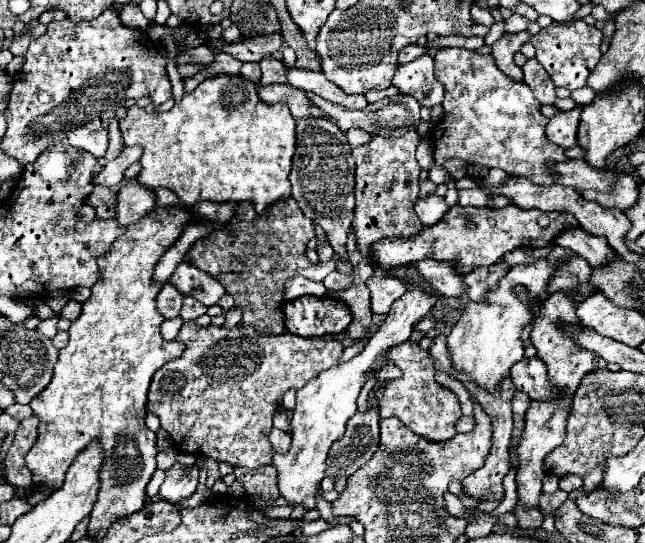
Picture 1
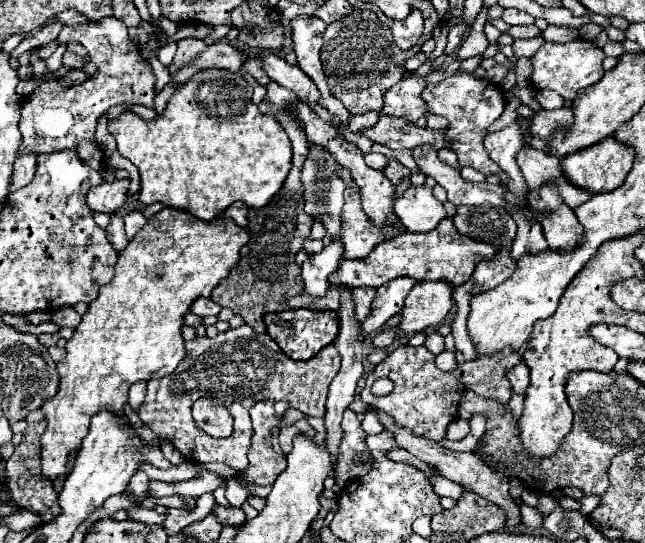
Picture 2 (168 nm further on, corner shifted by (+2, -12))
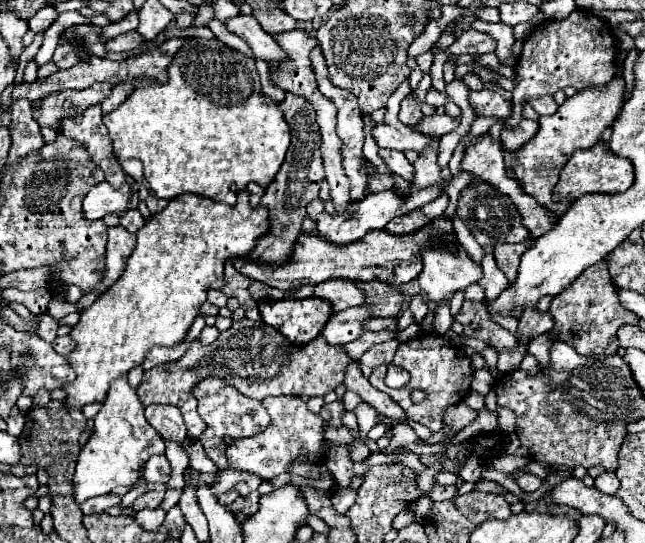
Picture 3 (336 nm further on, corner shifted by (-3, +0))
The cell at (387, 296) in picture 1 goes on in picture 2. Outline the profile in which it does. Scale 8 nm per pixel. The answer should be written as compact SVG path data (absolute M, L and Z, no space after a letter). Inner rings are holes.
M353 288L353 302L355 302L355 316L357 320L365 320L371 312L371 304L375 300L375 290L373 288Z

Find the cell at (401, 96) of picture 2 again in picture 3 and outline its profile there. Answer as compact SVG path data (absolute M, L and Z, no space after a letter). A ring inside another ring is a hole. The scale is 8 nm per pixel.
M406 96L402 100L402 108L400 108L400 114L398 114L400 122L410 126L410 128L416 128L416 124L422 120L422 112L420 112L420 102L414 100L412 96Z

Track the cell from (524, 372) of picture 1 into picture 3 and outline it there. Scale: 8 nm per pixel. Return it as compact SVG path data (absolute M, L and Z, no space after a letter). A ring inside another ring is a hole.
M464 300L462 310L460 314L454 316L454 320L464 326L464 332L470 338L484 340L494 350L514 350L518 346L518 340L508 330L504 330L492 320L492 316L486 312L484 302Z

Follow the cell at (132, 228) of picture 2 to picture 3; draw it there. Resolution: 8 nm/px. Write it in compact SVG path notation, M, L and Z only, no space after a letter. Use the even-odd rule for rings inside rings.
M126 210L126 212L120 216L120 224L122 224L128 232L136 234L136 232L144 226L144 218L142 218L142 214L140 214L138 210Z

